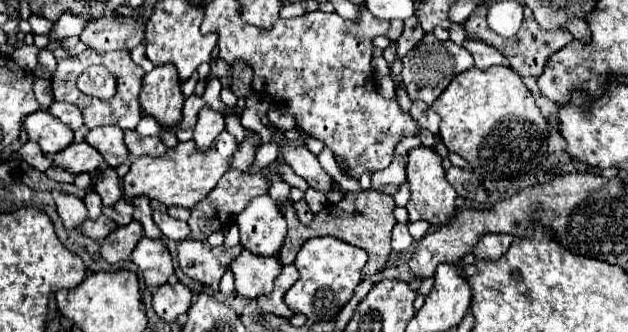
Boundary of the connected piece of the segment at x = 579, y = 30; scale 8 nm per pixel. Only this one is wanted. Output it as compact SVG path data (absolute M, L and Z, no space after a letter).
M568 21L568 31L572 33L574 39L584 40L587 42L591 39L590 29L588 28L588 24L584 23L584 21Z

